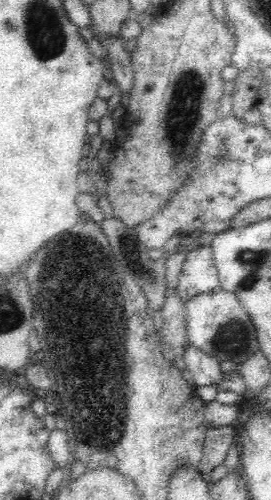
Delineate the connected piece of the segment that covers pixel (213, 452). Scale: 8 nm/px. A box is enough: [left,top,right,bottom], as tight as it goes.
[198,425,238,477]

